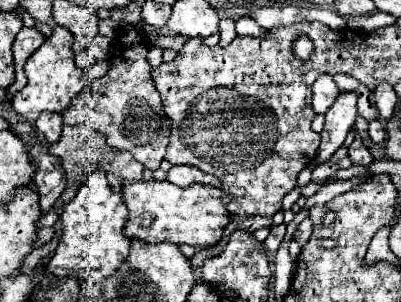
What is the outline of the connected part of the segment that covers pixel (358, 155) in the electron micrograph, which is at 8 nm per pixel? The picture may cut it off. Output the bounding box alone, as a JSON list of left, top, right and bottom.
[348,132,374,164]

